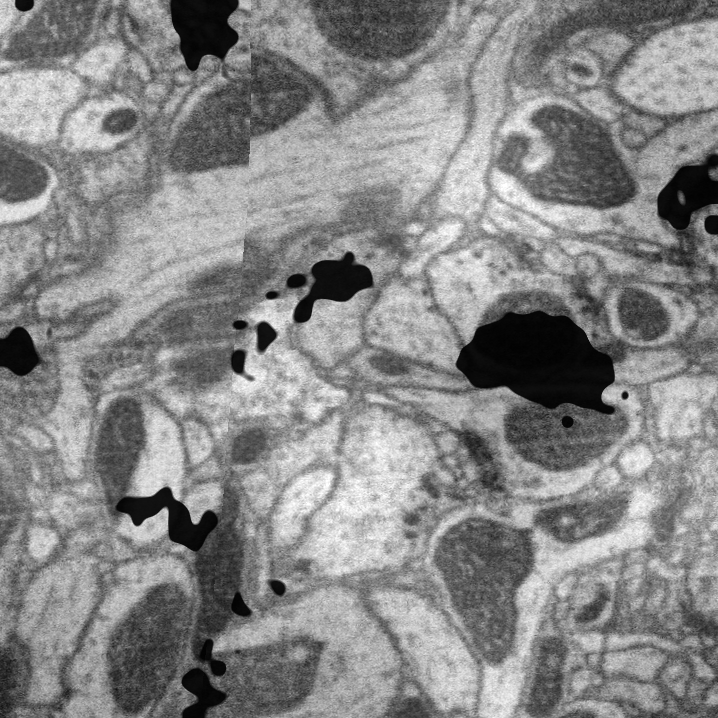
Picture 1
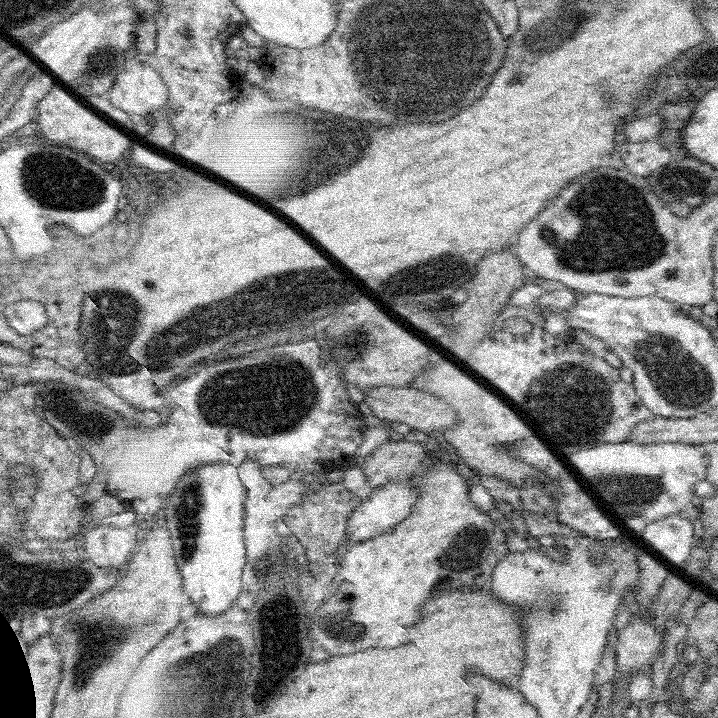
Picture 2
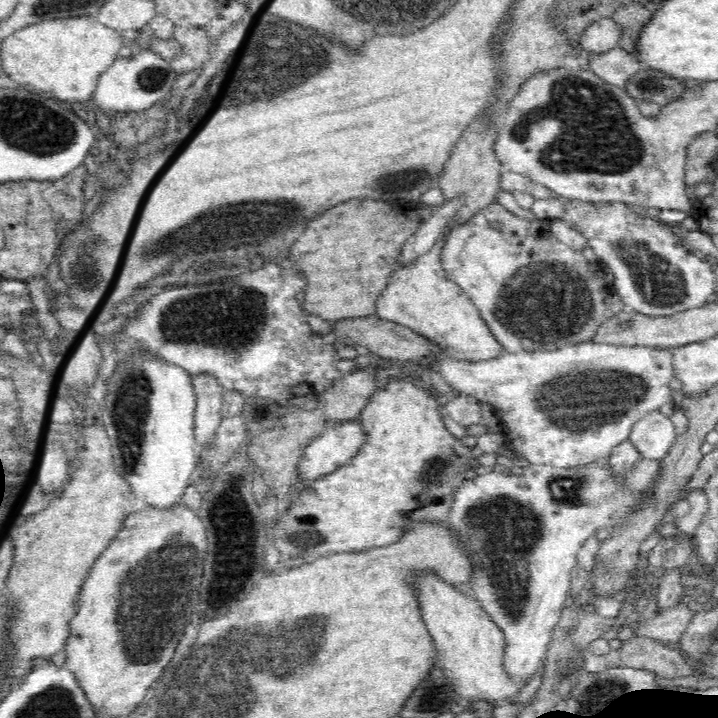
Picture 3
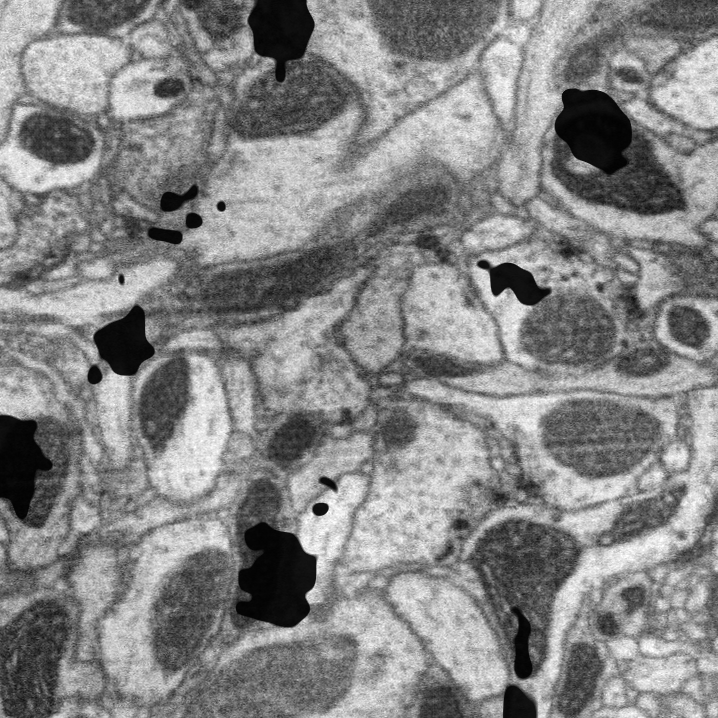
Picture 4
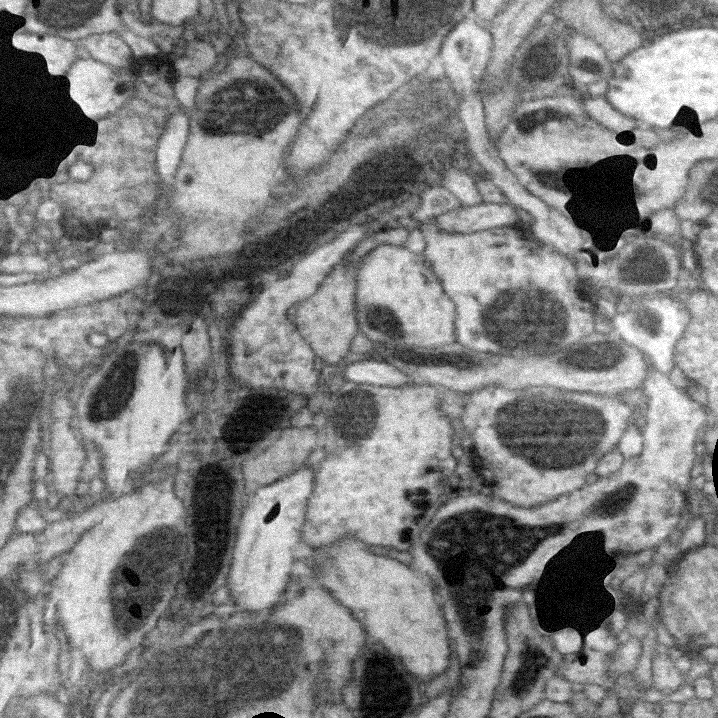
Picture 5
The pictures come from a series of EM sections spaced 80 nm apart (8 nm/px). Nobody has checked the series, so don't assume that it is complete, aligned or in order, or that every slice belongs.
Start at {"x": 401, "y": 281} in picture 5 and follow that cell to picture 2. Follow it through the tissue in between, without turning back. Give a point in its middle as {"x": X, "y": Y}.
{"x": 494, "y": 407}

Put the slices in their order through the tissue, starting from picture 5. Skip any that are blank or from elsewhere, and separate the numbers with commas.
5, 4, 1, 3, 2

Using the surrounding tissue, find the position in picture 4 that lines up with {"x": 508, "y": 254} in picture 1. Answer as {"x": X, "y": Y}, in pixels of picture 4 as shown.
{"x": 555, "y": 259}

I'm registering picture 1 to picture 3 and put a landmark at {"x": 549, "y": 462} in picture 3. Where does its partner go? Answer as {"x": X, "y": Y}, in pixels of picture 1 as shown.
{"x": 532, "y": 494}

